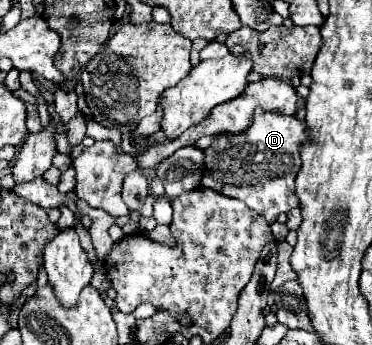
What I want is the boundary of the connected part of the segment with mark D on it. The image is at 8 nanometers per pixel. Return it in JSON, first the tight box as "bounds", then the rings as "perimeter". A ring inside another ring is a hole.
{"bounds":[203,112,309,224],"perimeter":[[[257,112],[249,130],[233,138],[221,136],[213,142],[211,152],[209,148],[205,150],[203,186],[245,202],[251,210],[273,224],[281,212],[289,212],[299,206],[295,178],[301,168],[299,150],[305,144],[309,144],[305,120],[299,120],[295,114]]]}

